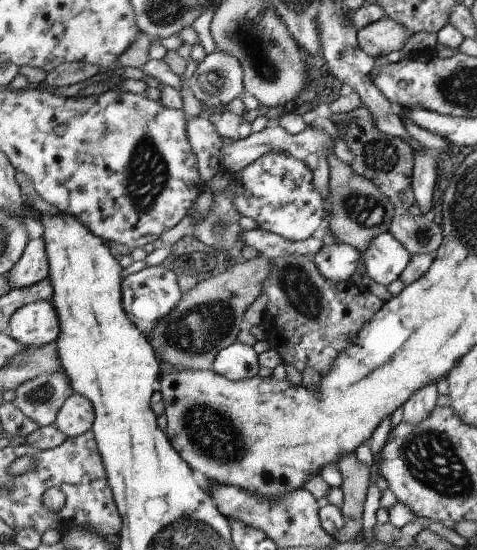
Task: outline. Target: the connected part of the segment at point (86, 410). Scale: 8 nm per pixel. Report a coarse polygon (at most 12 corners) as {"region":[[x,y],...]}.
{"region":[[73,393],[59,409],[54,426],[66,438],[95,424],[95,407]]}

